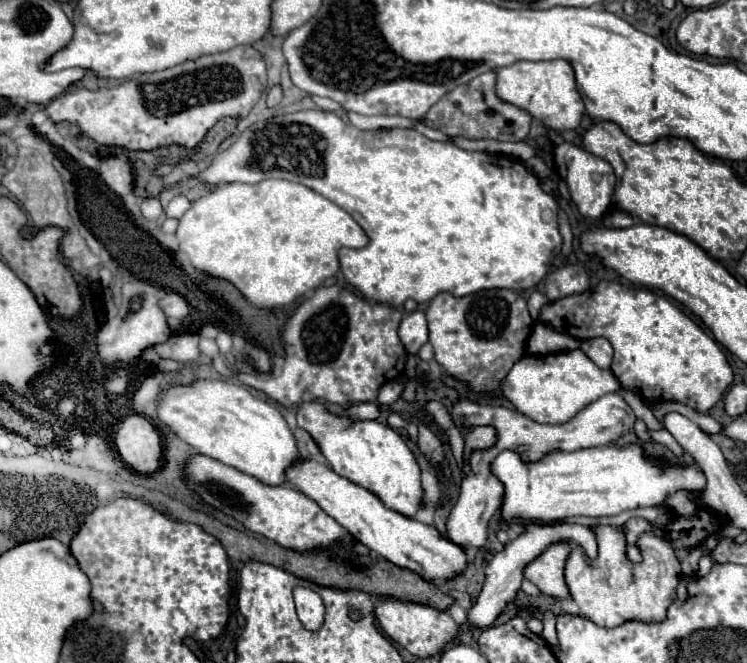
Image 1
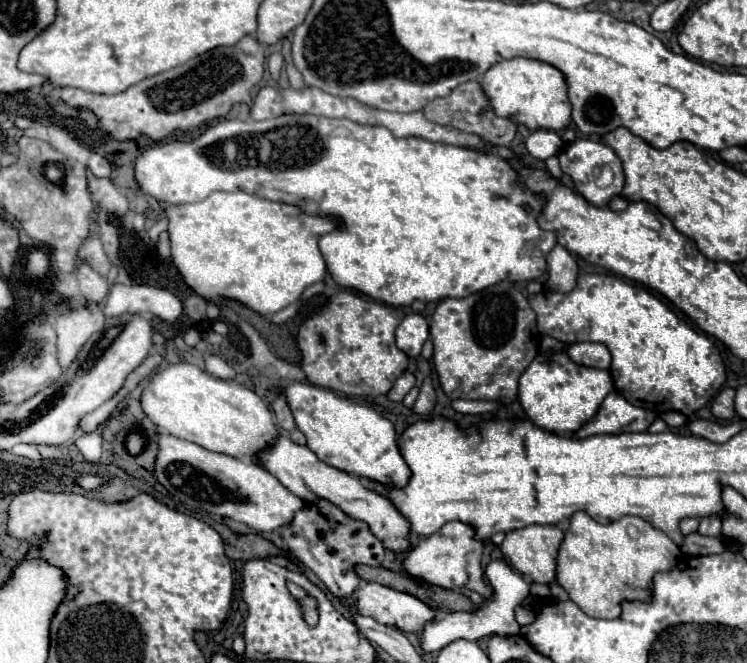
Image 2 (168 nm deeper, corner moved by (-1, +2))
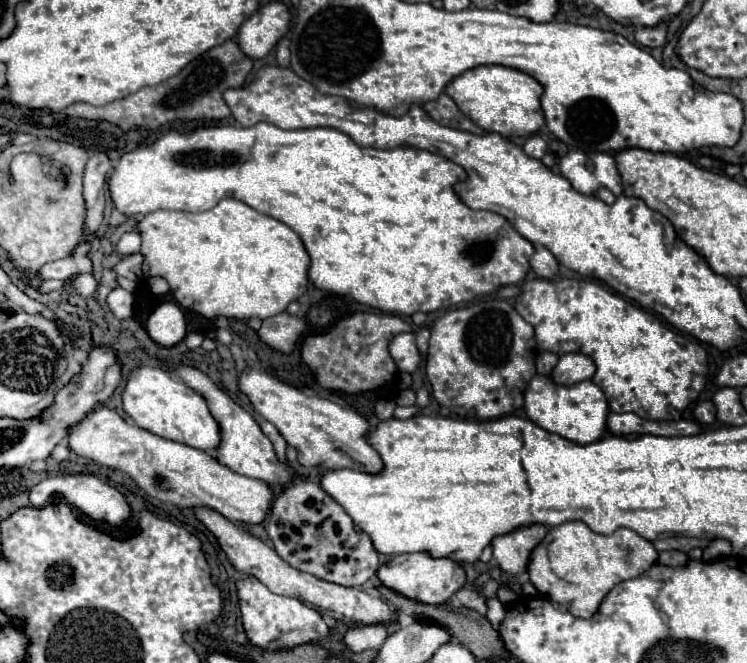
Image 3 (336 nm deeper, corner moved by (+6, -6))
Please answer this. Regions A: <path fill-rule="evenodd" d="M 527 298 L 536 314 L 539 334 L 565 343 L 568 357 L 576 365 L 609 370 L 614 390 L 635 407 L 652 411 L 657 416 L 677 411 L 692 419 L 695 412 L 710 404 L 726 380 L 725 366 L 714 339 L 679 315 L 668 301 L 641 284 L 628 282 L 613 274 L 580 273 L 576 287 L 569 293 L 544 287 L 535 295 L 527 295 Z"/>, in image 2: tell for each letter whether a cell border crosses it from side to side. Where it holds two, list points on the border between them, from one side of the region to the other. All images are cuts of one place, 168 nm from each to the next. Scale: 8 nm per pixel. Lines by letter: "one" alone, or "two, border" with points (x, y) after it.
A: two, border (567, 346), (578, 341), (600, 342), (610, 355), (609, 369)

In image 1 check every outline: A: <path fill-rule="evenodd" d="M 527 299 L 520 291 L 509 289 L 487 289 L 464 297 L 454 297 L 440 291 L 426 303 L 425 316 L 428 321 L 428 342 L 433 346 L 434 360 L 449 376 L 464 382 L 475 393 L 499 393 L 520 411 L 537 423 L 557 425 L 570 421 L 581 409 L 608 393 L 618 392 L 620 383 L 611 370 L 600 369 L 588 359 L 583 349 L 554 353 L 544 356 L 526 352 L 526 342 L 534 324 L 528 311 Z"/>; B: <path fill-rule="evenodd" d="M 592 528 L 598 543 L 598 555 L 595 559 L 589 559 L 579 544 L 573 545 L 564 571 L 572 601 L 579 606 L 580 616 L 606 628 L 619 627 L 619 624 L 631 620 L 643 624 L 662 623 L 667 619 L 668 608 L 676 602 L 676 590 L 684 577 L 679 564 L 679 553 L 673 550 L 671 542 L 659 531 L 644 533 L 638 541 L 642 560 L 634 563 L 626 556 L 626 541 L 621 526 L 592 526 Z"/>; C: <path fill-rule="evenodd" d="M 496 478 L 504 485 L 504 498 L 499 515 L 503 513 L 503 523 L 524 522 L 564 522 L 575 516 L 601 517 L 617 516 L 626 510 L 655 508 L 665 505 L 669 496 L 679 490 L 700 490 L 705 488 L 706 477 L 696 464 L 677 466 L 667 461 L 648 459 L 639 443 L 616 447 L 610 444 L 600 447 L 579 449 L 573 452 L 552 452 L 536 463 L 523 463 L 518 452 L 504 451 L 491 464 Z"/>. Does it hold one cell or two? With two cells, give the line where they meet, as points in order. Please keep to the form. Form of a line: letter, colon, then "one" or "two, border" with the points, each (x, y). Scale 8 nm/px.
A: two, border (526, 353), (506, 373), (499, 383), (498, 391)
B: one
C: one

